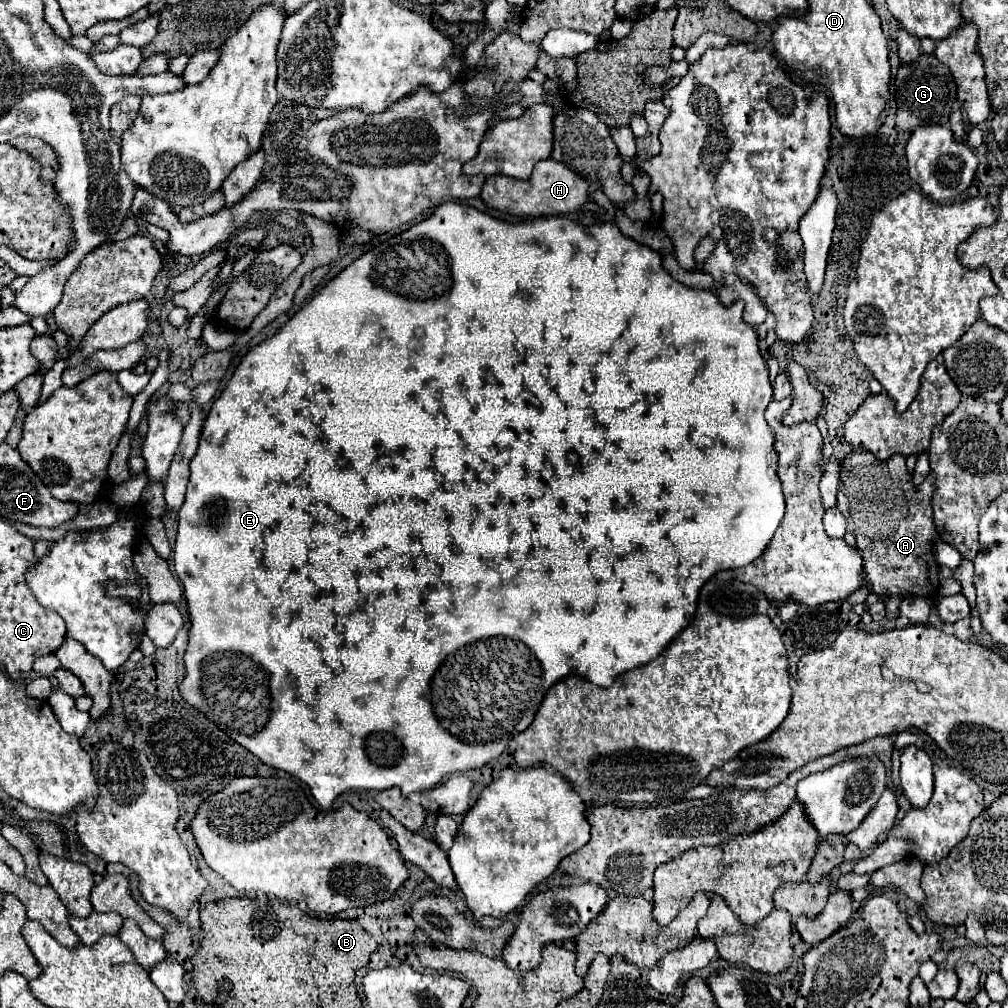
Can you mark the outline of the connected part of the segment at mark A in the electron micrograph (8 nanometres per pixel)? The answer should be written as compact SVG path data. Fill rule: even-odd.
M854 450L840 462L840 484L838 484L838 504L836 508L844 514L848 530L856 538L856 546L862 550L866 578L876 594L892 594L886 602L886 618L898 618L898 606L904 594L934 598L938 594L938 562L934 558L932 542L936 538L932 520L932 500L934 476L930 474L924 484L916 490L912 486L912 476L906 470L906 460L902 454L894 454L890 460L878 460L868 450Z

